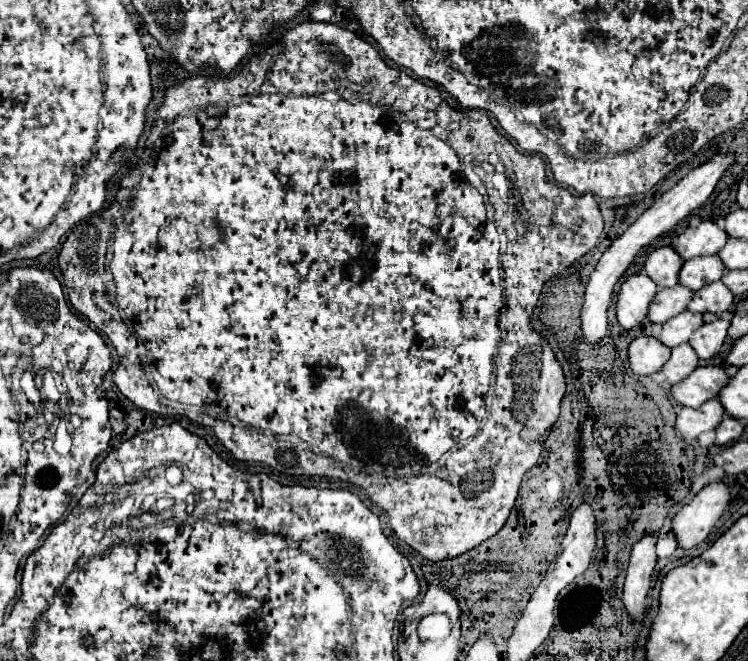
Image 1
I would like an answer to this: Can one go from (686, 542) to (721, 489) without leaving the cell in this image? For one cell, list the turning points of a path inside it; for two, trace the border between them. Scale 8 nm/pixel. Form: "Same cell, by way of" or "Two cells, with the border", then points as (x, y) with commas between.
Same cell, by way of (702, 514)

